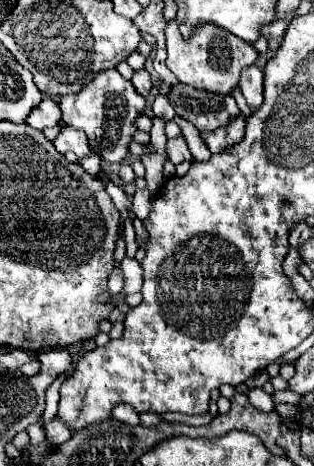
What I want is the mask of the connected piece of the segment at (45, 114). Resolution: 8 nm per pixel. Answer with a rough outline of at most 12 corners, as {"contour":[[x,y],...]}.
{"contour":[[51,98],[27,116],[27,124],[37,130],[61,122],[59,104]]}

